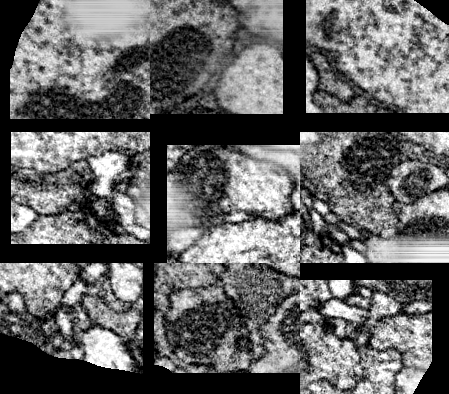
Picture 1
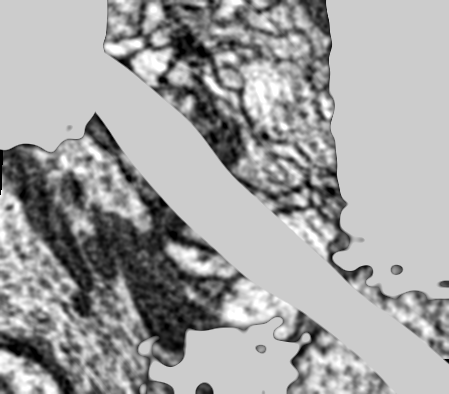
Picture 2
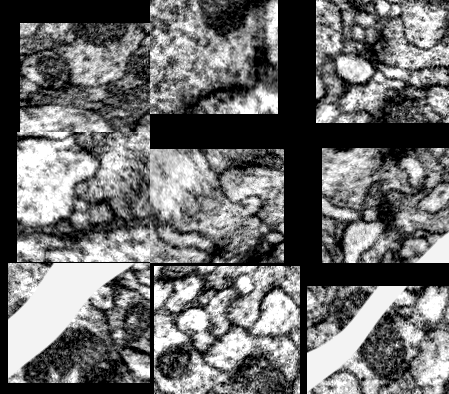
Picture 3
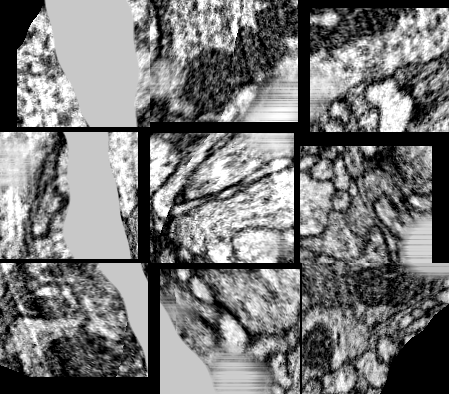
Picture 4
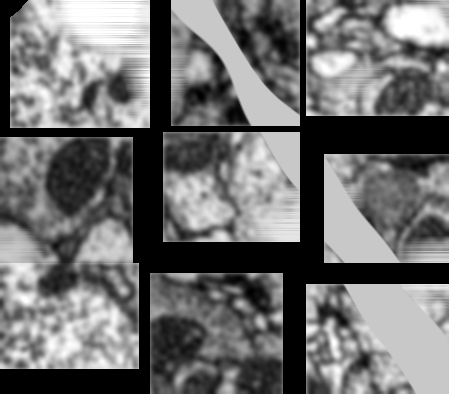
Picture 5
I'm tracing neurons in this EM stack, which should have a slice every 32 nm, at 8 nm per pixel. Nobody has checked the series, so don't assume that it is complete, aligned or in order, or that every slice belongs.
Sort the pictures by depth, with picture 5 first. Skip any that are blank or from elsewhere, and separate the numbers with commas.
5, 1, 4, 3, 2

